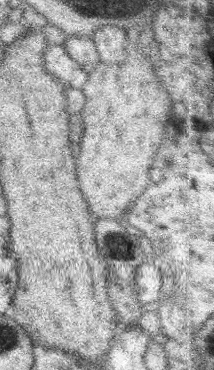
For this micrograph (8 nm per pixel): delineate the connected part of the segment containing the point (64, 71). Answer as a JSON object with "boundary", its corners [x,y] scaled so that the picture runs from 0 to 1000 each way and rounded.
{"boundary":[[[238,122],[201,149],[201,178],[215,195],[252,203],[308,238],[374,241],[411,203],[374,186],[360,165],[327,159],[318,141],[285,122]]]}

